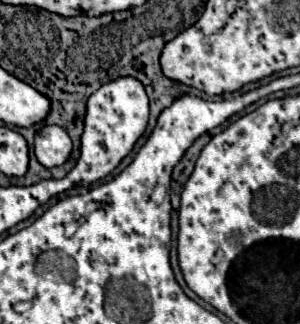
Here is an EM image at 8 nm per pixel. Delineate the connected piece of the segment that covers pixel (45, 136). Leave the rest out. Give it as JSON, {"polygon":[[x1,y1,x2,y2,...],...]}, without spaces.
{"polygon":[[44,125,42,129,36,131,34,153,44,167,50,169,56,165,64,165,66,159,70,157,70,151,72,141,60,125]]}

